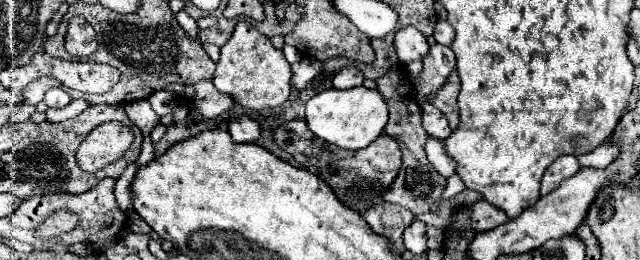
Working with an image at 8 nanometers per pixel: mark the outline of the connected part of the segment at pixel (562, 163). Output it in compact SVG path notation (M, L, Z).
M561 156L559 160L555 160L547 172L543 174L543 180L541 180L541 190L553 190L559 186L559 182L563 178L569 178L569 176L575 176L577 170L579 170L579 162L575 156Z

